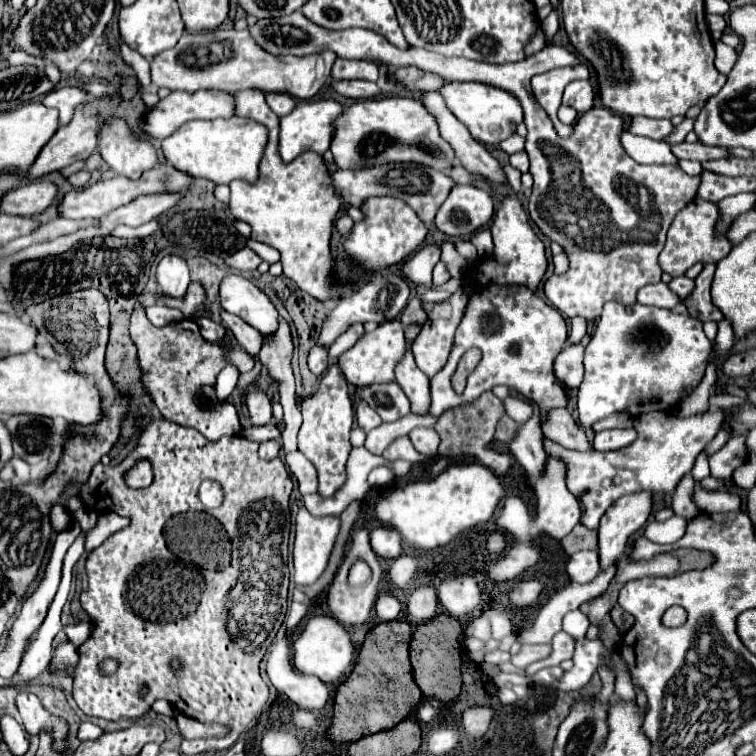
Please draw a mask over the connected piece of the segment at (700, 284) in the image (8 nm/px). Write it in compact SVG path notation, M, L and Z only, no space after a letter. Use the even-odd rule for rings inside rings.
M706 265L702 269L702 273L694 279L696 287L692 291L692 295L684 301L684 307L688 311L688 315L692 315L694 319L700 319L702 323L706 321L720 321L722 319L722 313L716 311L716 307L712 305L712 299L710 299L710 283L712 283L712 277L714 277L714 265Z

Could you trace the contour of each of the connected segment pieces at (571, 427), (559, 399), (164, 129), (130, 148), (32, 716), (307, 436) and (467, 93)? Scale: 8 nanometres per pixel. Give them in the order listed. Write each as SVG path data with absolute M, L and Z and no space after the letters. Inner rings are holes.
M554 409L542 419L542 431L548 439L556 441L562 447L574 449L574 451L590 451L592 443L588 441L584 429L574 421L574 417L566 409Z
M486 287L480 295L470 299L468 311L462 323L458 325L450 359L444 365L444 369L430 379L430 385L432 385L430 415L440 415L450 407L470 403L480 393L490 391L494 385L508 385L516 393L524 395L530 403L538 405L542 413L554 407L568 405L566 387L558 383L552 367L566 339L568 339L568 333L566 333L566 323L562 315L554 307L548 307L542 299L538 299L538 295L532 293L530 289ZM514 345L518 347L516 353L512 353ZM472 347L478 347L482 351L482 359L476 365L476 369L468 375L464 393L456 395L450 379L458 367L460 357Z
M172 91L166 99L162 99L148 113L148 121L144 121L142 129L144 129L144 133L152 135L154 139L164 139L164 137L172 135L176 129L180 129L182 123L188 123L188 121L194 121L194 119L216 119L216 117L230 119L232 115L234 115L232 93L224 93L224 91L196 91L196 93Z
M106 117L98 131L98 151L114 173L138 179L158 161L156 147L148 139L140 139L120 117Z
M20 693L16 697L16 705L22 717L22 725L28 735L40 735L50 733L52 735L52 749L54 751L64 751L66 749L66 735L68 735L68 725L60 717L52 715L40 699L34 693Z
M338 363L326 369L318 391L312 397L306 397L300 407L302 407L304 421L298 433L298 449L308 459L312 459L312 463L318 469L318 479L320 479L318 493L322 497L332 497L346 481L346 461L352 451L350 429L354 423L354 409L352 409L352 399L348 393L348 383Z
M456 81L456 83L444 85L440 89L440 93L442 93L448 109L468 127L472 137L484 145L498 145L500 141L514 135L516 127L524 121L524 111L520 107L520 101L516 101L516 97L512 93L492 87L492 85Z

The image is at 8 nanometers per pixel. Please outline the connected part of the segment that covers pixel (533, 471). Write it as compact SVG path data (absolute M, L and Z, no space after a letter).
M534 407L534 415L518 425L514 439L510 441L510 451L518 459L518 463L526 469L528 477L538 477L544 471L546 451L544 451L544 435L540 431L538 411Z

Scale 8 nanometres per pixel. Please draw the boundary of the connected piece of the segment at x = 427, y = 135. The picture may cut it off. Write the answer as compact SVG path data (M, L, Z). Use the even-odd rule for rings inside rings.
M382 97L382 99L364 99L364 101L358 101L354 103L352 107L348 107L342 117L336 121L336 137L332 141L332 147L330 147L332 155L334 155L334 163L336 167L340 169L358 169L358 167L372 167L372 165L384 165L384 163L400 163L400 161L408 161L408 163L420 163L424 167L432 167L436 171L448 171L446 175L450 175L450 169L456 165L456 153L452 151L450 143L444 141L440 137L440 131L438 131L438 123L436 123L436 117L424 107L424 103L420 103L420 99L412 99L412 97Z

